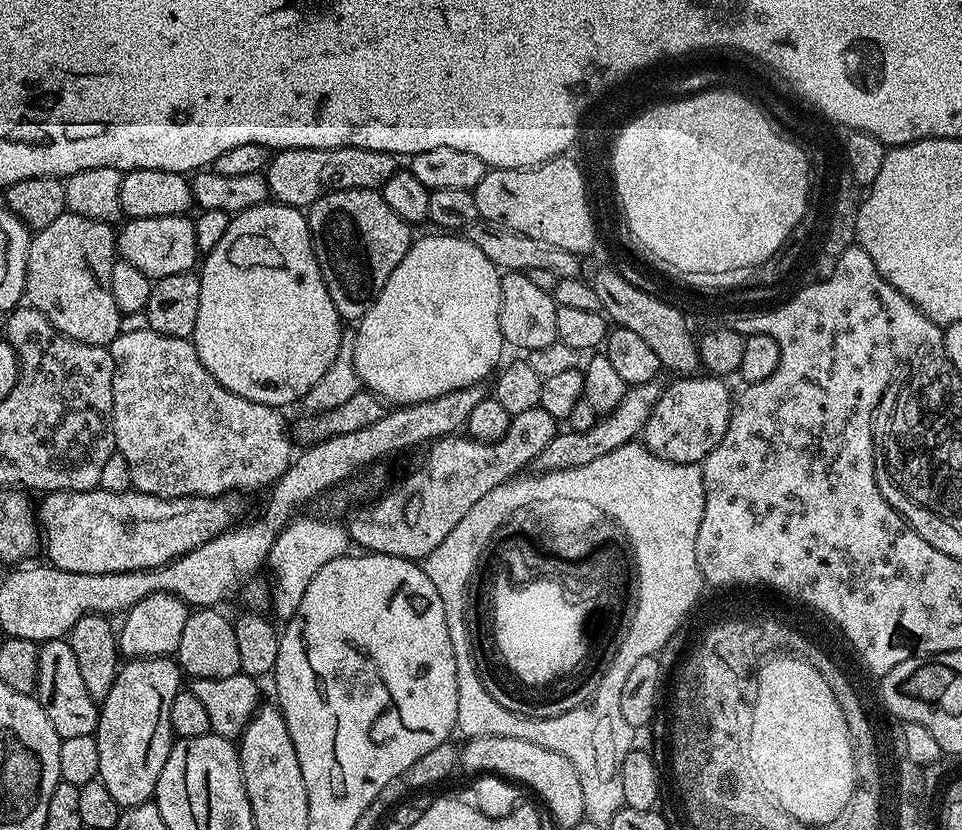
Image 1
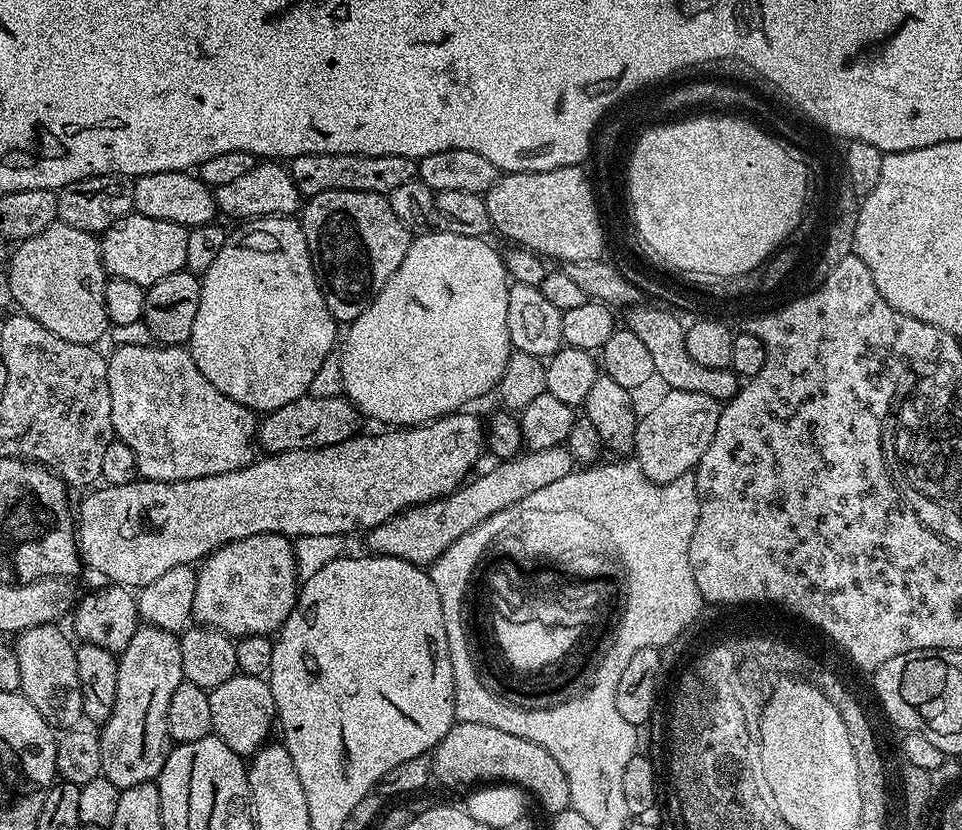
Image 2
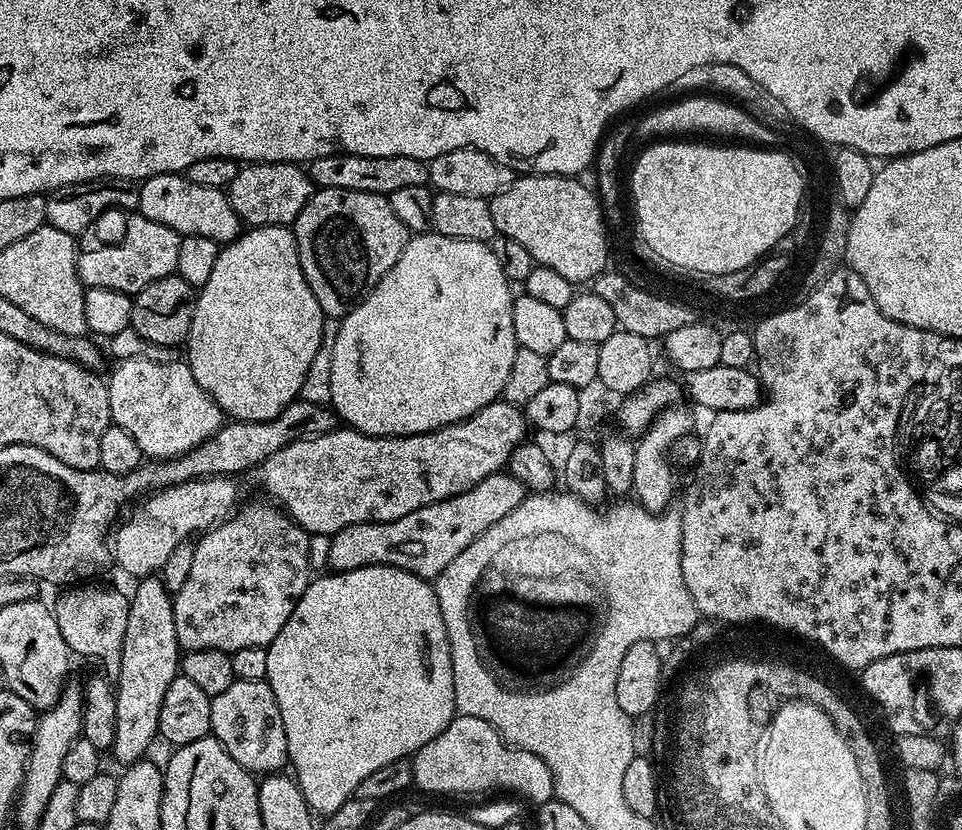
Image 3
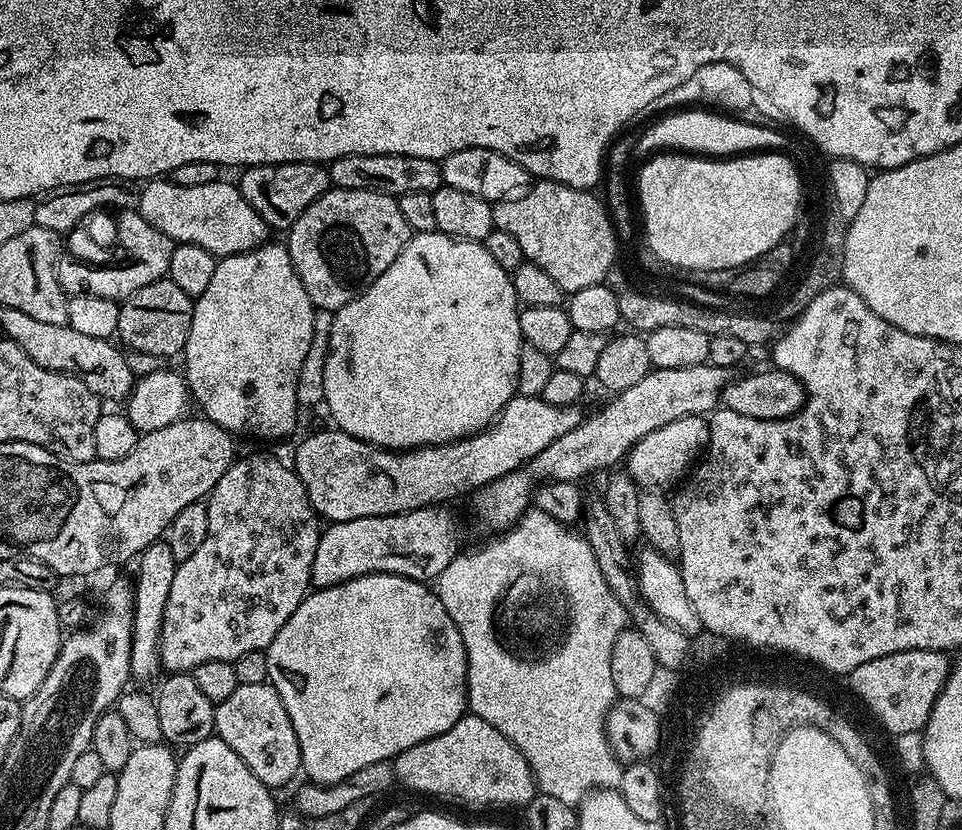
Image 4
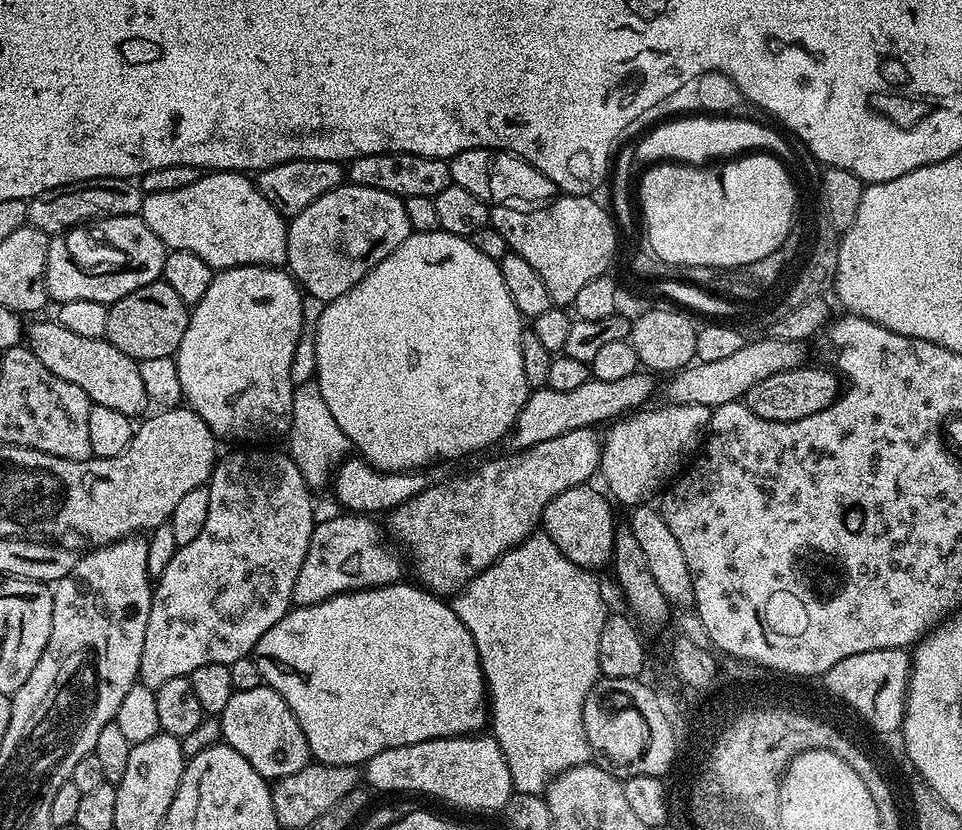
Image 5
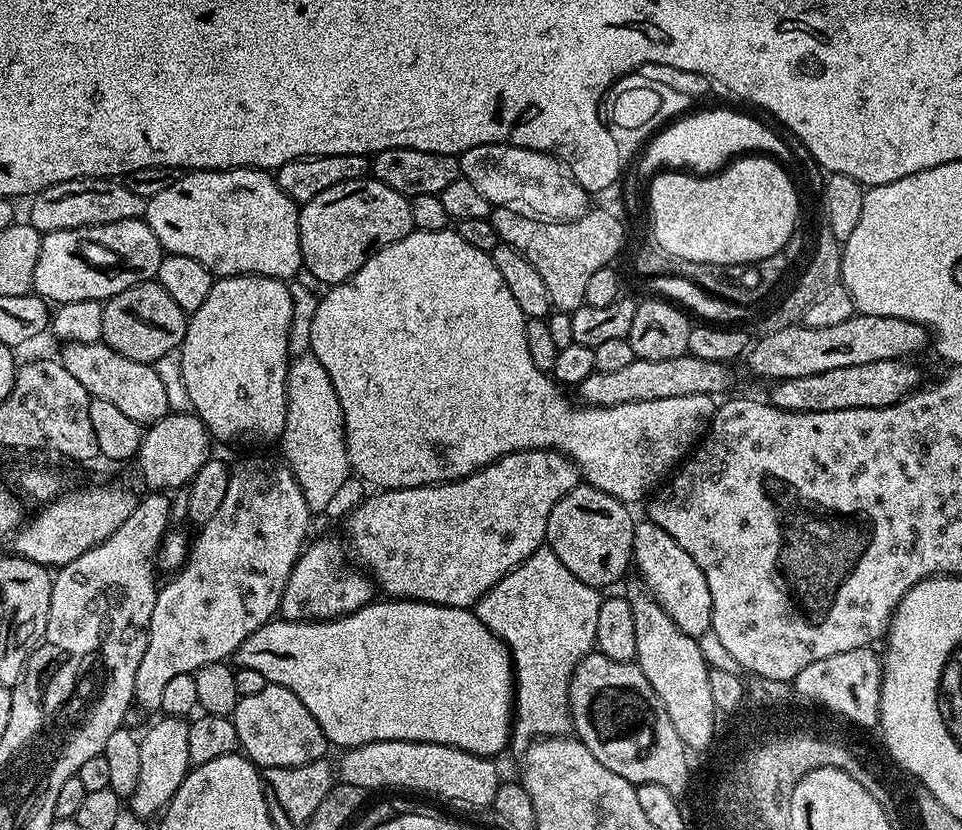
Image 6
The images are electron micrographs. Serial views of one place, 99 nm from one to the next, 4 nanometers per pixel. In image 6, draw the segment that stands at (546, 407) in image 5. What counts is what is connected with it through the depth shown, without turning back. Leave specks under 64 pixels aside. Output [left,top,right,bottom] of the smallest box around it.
[578,356,728,408]

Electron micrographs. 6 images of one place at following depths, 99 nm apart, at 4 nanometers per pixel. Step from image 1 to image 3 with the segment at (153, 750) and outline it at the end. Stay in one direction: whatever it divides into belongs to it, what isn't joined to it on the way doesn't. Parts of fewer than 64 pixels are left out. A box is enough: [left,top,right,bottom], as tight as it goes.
[110,574,182,766]

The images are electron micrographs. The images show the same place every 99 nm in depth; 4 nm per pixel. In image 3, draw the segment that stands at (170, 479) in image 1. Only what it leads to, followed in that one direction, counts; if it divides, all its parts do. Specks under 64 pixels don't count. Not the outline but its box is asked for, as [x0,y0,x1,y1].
[107,357,226,461]

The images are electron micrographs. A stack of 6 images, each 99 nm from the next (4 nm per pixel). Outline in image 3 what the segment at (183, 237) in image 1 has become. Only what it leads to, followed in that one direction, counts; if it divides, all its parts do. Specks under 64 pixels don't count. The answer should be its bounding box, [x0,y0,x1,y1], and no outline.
[76,214,181,294]

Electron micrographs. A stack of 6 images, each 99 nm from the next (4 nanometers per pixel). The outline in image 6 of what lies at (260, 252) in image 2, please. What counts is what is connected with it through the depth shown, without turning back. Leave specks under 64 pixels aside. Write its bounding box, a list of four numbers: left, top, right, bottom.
[179,276,292,444]

